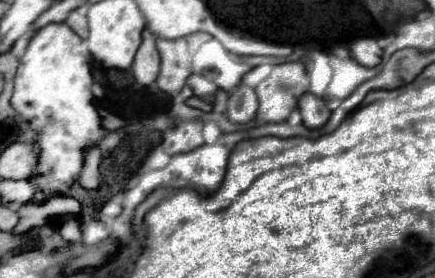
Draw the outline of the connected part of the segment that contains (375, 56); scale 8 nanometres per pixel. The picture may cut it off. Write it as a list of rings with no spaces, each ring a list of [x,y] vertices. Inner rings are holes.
[[[361,37],[361,39],[355,39],[351,45],[349,45],[351,53],[353,53],[353,59],[365,67],[375,67],[381,63],[381,53],[383,49],[379,49],[379,43],[373,39],[373,37]]]

